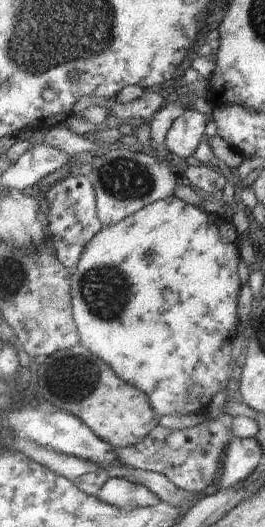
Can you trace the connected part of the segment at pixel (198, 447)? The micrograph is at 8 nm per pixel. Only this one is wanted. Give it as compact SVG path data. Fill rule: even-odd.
M222 413L216 419L205 417L194 427L178 430L157 425L139 444L114 449L125 466L164 474L179 488L203 495L215 482L221 468L223 450L226 450L229 440L233 440L233 418L233 415Z

